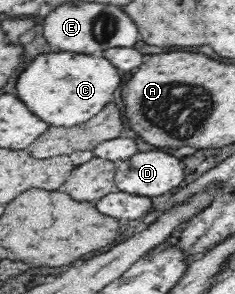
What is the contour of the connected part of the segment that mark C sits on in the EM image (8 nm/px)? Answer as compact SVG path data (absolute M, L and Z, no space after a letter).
M50 52L38 54L30 62L30 66L20 72L16 80L16 96L48 126L72 128L88 122L113 102L112 96L120 88L120 84L122 82L118 70L104 58L70 52Z

